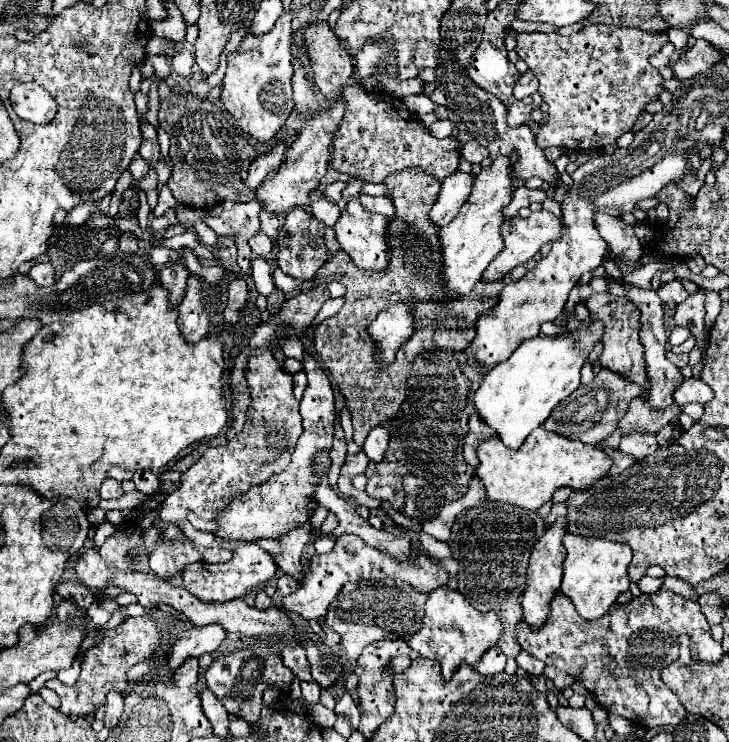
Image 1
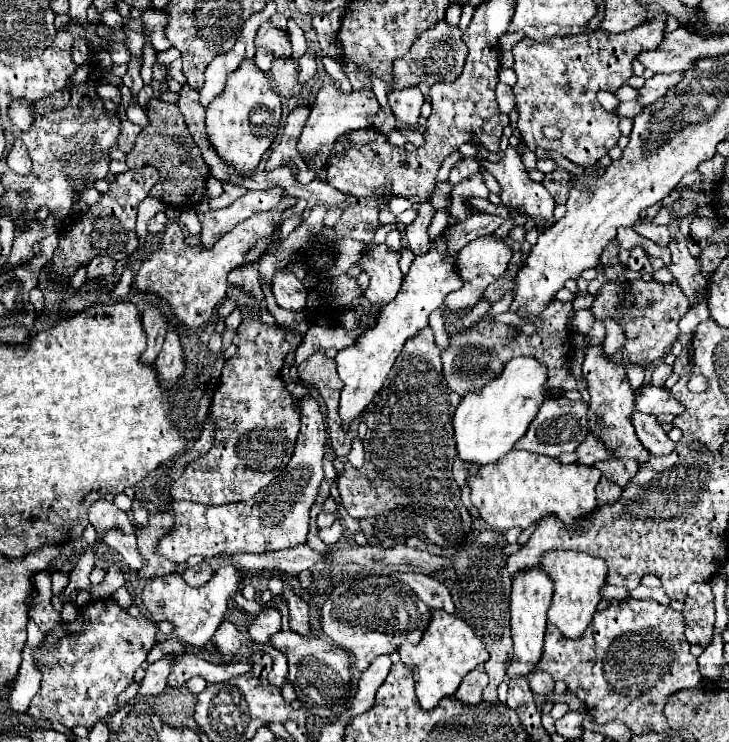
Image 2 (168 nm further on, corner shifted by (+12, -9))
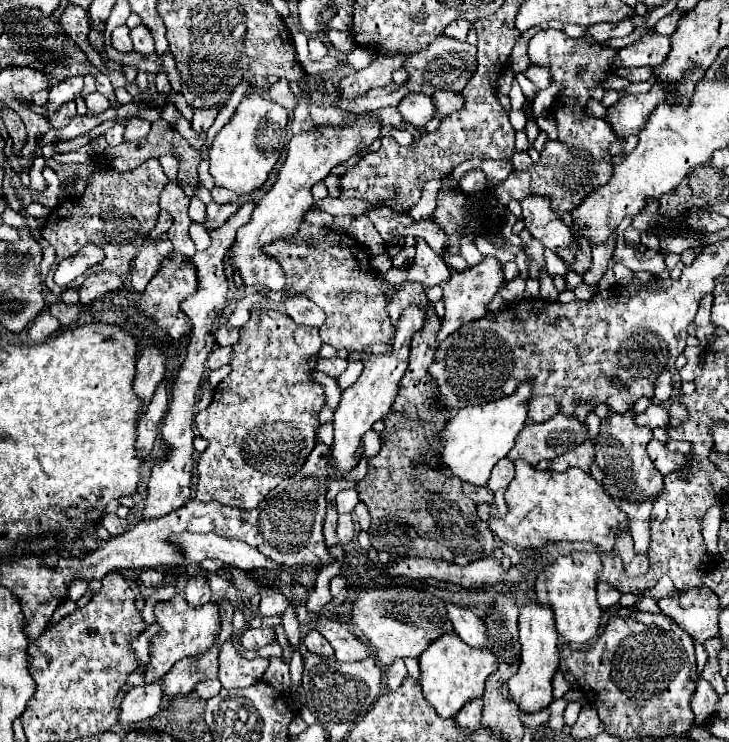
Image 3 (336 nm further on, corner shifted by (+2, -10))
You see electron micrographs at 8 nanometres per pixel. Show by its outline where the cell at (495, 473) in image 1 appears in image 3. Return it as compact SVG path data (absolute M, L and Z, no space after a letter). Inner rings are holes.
M516 462L516 478L506 490L508 514L504 518L488 520L490 530L500 542L514 546L520 554L528 550L540 552L550 542L582 540L600 546L604 552L612 552L614 542L622 530L628 530L628 518L602 490L602 486L578 468L566 472L538 472L528 462Z

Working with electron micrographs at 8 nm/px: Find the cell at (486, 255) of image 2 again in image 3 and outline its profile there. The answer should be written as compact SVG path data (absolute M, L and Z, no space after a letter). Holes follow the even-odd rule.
M488 256L482 264L474 266L472 270L454 272L452 278L450 278L450 282L442 284L442 292L444 292L444 296L442 296L442 300L444 300L444 320L442 320L442 326L438 330L436 342L440 344L446 336L450 336L452 332L456 332L462 324L484 318L488 314L490 300L494 298L494 294L502 286L502 280L504 280L502 264L496 258L492 258L492 256Z

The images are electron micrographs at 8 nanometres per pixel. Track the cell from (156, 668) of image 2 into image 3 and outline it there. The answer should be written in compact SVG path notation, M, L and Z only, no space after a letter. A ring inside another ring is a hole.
M162 680L150 684L150 686L136 686L126 690L126 696L120 704L118 724L126 726L132 722L142 722L152 718L158 712L158 706L162 702Z

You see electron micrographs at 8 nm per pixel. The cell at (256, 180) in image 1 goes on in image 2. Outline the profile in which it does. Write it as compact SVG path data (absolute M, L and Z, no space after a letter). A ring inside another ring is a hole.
M224 183L224 193L216 199L210 199L210 209L220 209L220 207L228 207L232 205L238 197L242 197L246 193L246 189L242 189L242 185L232 185L232 183Z

